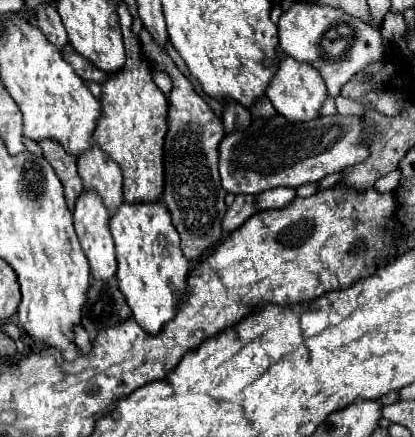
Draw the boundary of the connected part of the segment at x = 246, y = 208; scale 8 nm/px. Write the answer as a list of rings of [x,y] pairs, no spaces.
[[[236,196],[234,204],[228,208],[224,216],[224,232],[236,230],[244,220],[248,220],[252,214],[256,214],[256,196]]]

